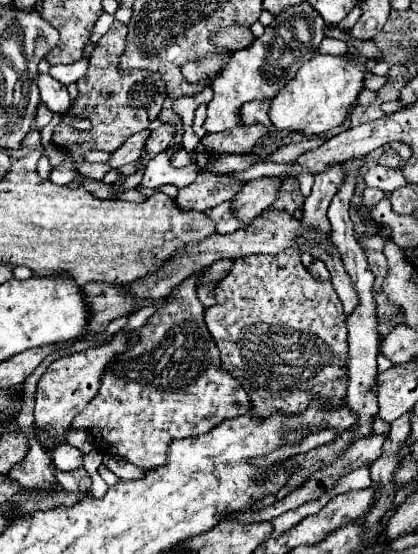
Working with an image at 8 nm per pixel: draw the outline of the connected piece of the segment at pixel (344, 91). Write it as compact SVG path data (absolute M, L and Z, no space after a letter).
M317 54L313 60L303 64L295 76L273 100L269 118L277 130L291 130L303 136L319 136L339 124L351 112L359 92L363 90L365 68L345 56L323 56Z

